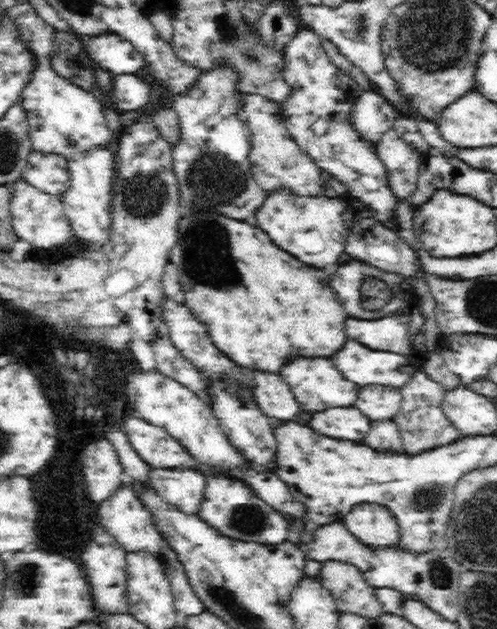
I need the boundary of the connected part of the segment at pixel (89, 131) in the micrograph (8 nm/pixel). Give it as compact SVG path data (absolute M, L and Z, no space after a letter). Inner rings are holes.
M37 60L33 80L21 92L23 108L28 112L32 152L77 160L97 148L109 148L116 142L115 134L107 125L97 99L89 90L81 90L77 83L71 84L67 79L55 74L55 70L51 70L49 66L51 64L43 64L43 60ZM59 82L63 86L57 86Z

